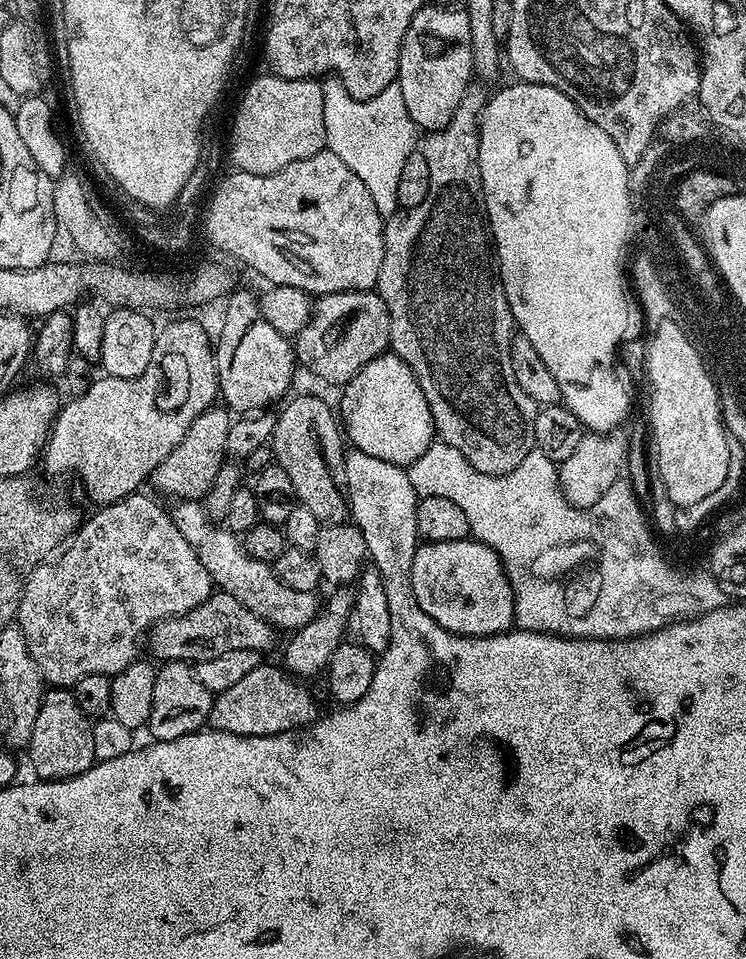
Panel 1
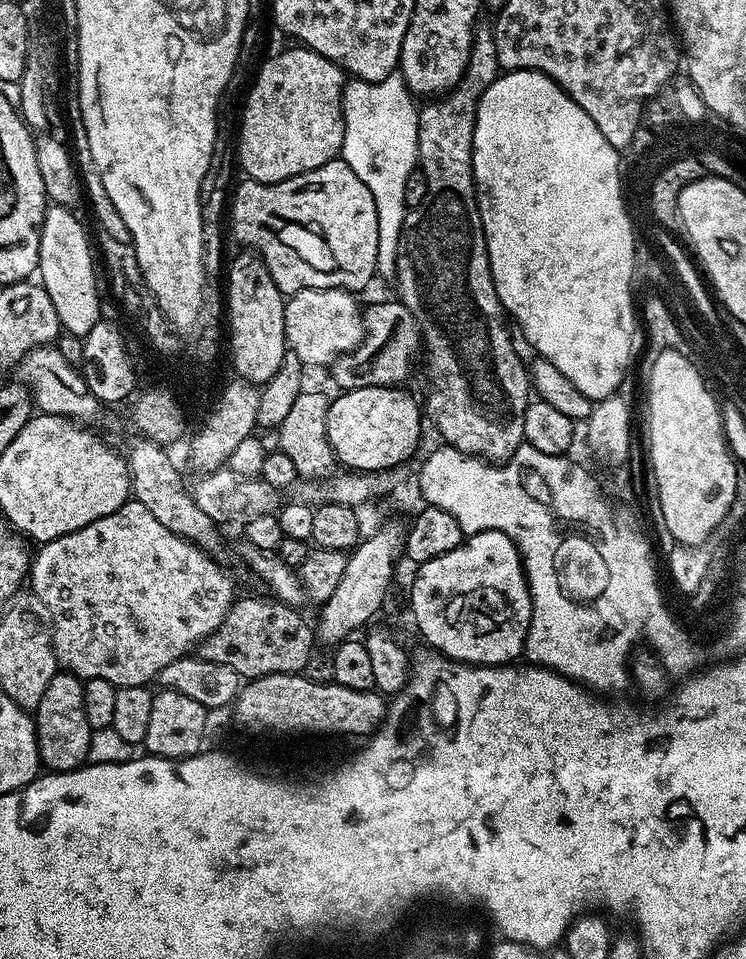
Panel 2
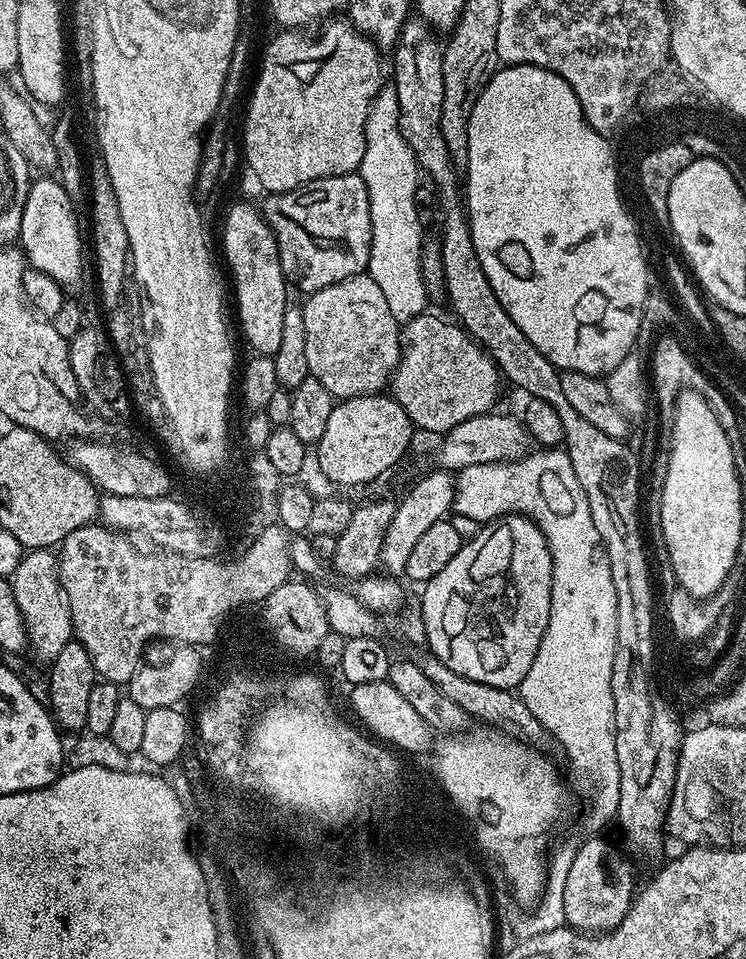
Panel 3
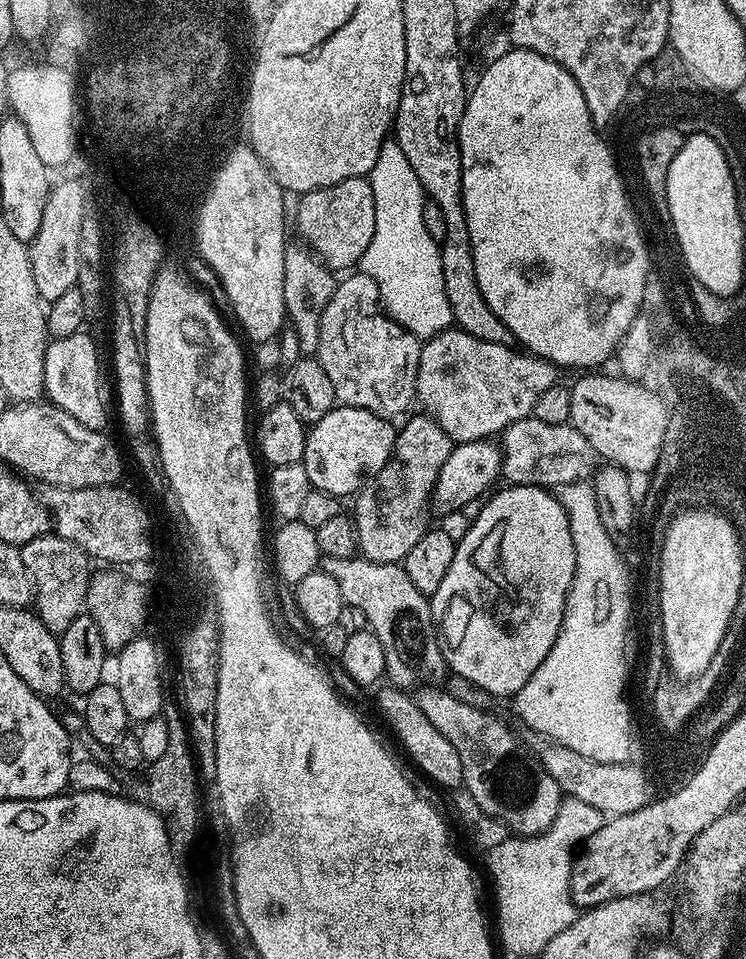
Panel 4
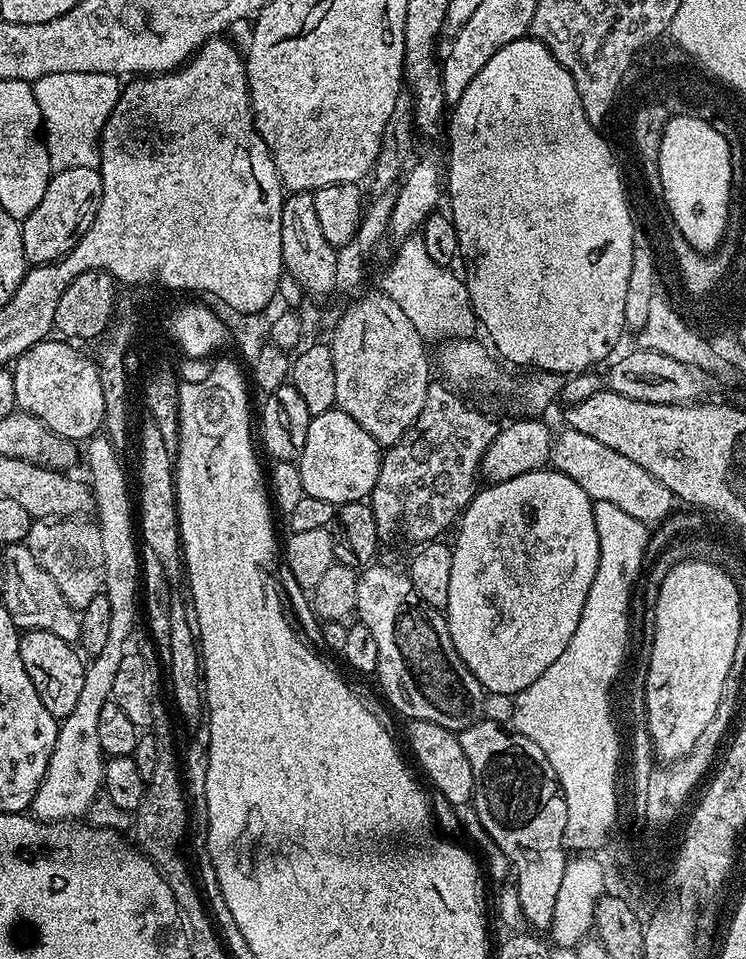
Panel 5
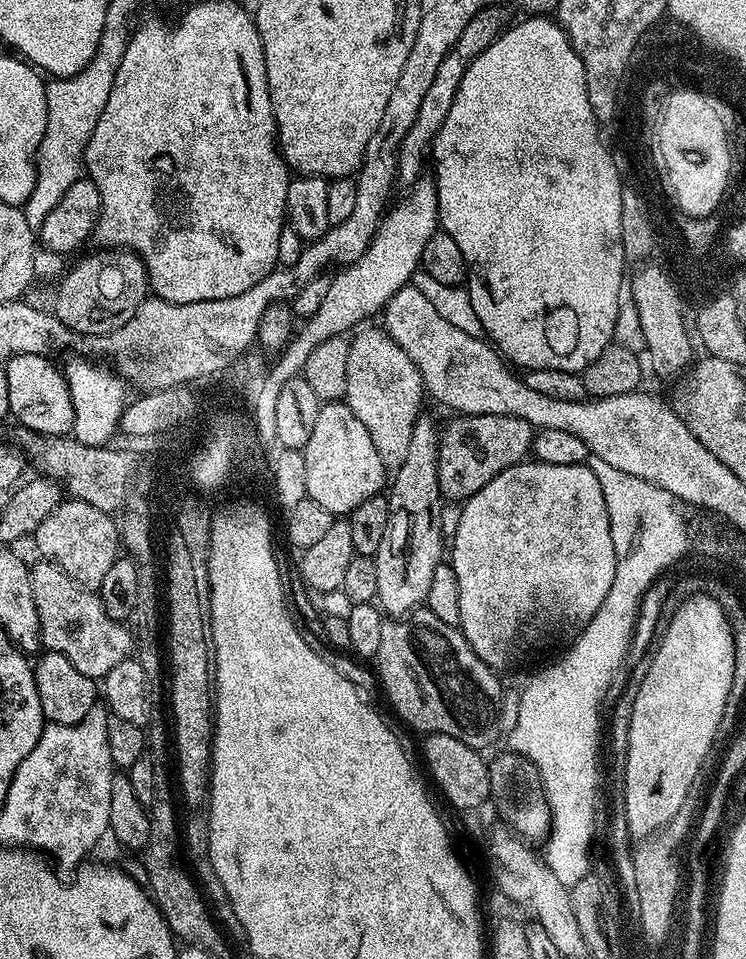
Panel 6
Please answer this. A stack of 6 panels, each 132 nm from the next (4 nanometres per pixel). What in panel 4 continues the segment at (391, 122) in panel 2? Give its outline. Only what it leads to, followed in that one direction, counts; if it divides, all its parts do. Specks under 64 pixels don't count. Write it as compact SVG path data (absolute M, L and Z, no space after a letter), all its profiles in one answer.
M394 138L385 140L378 162L374 162L374 170L366 179L374 190L374 238L370 238L370 246L359 267L374 278L385 312L410 334L419 336L421 341L429 340L453 327L454 321L446 298L440 245L426 234L426 225L422 222L426 203L424 188Z

